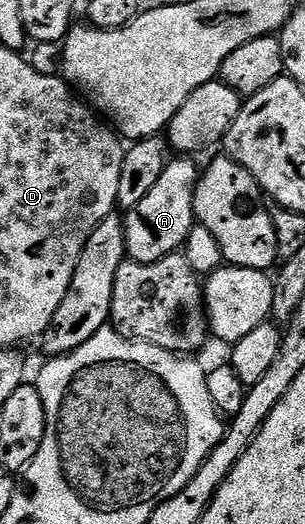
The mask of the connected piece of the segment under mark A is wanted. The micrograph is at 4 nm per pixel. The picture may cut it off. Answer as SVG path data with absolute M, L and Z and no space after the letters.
M178 156L167 161L160 180L152 192L125 215L126 253L135 262L159 262L164 256L181 251L188 240L188 232L196 225L194 217L194 193L198 183L200 166L190 156Z

